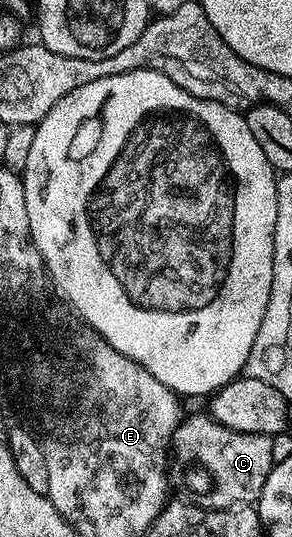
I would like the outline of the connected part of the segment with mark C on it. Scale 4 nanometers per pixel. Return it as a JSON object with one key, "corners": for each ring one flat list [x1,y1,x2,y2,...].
{"corners":[[185,415,174,430,170,445,171,451,176,451,184,460,193,456,212,475,212,480,216,483,194,485,191,499,201,508,255,505,272,469,272,437,235,432,212,419,211,415,203,415]]}

